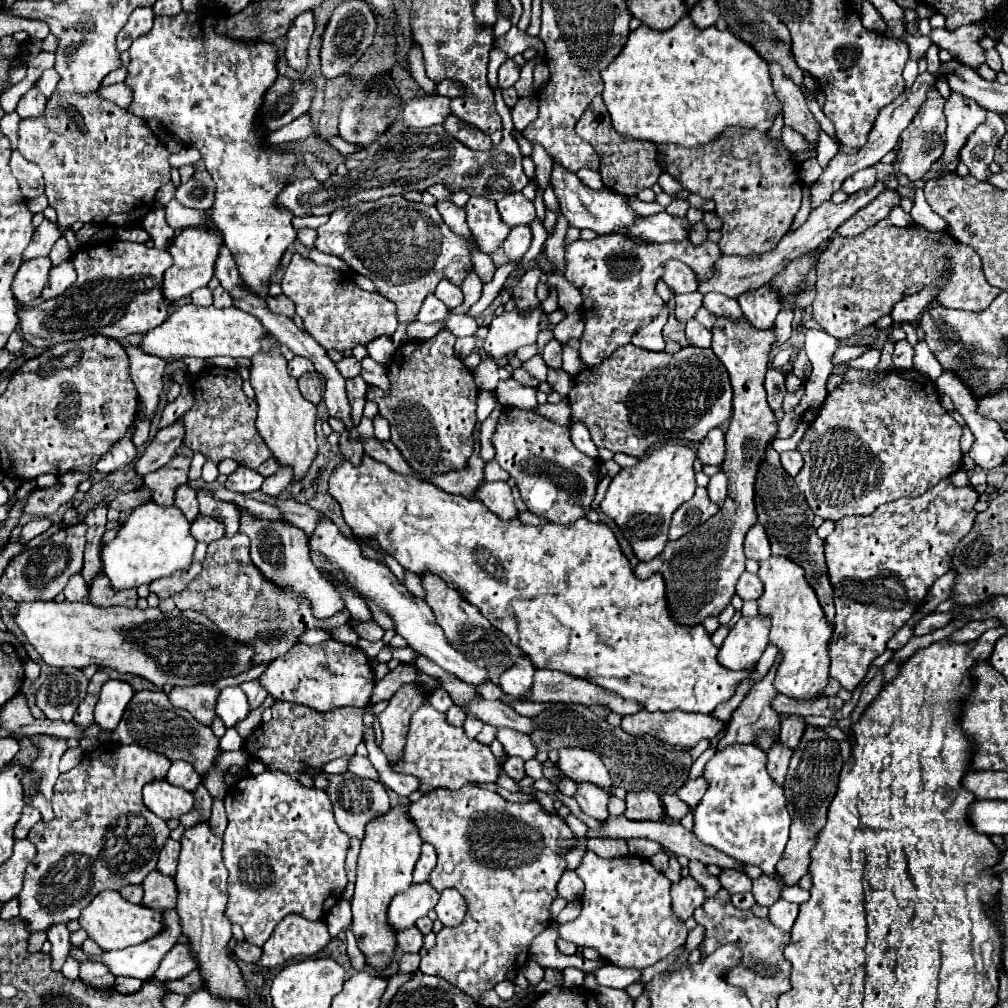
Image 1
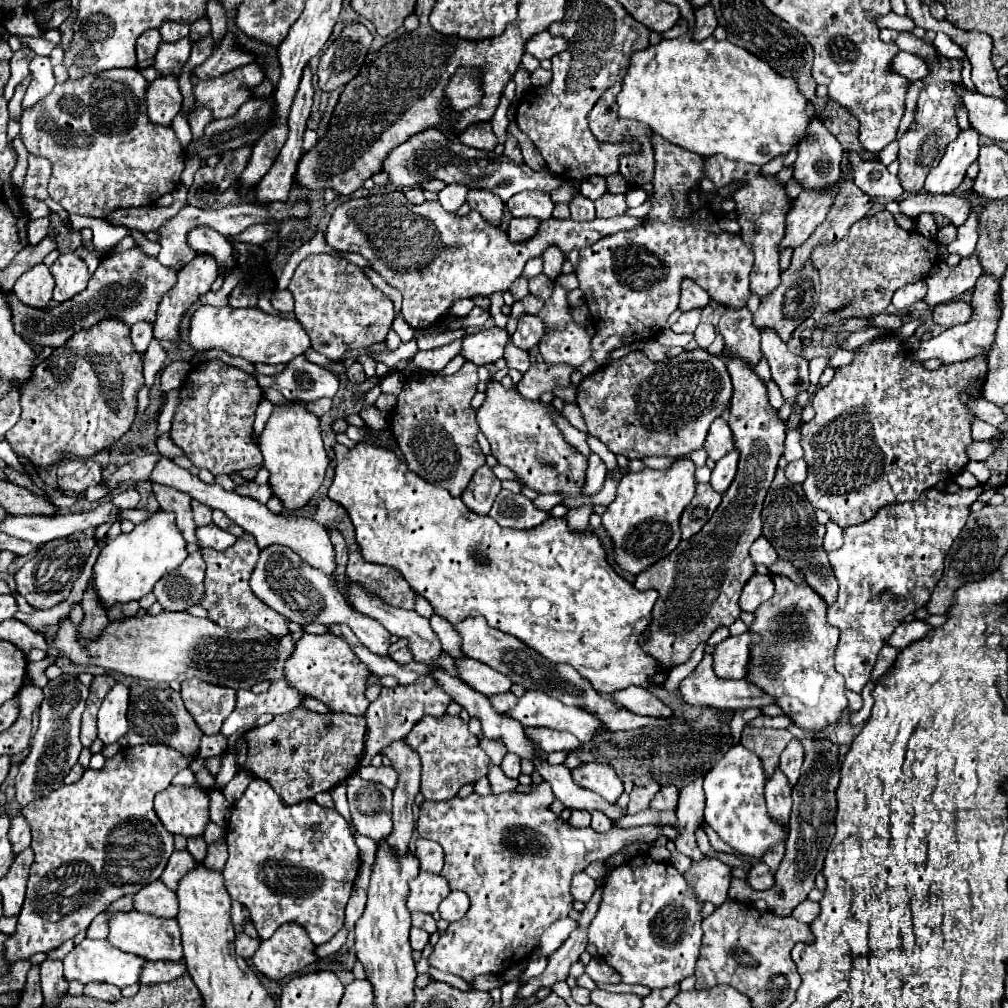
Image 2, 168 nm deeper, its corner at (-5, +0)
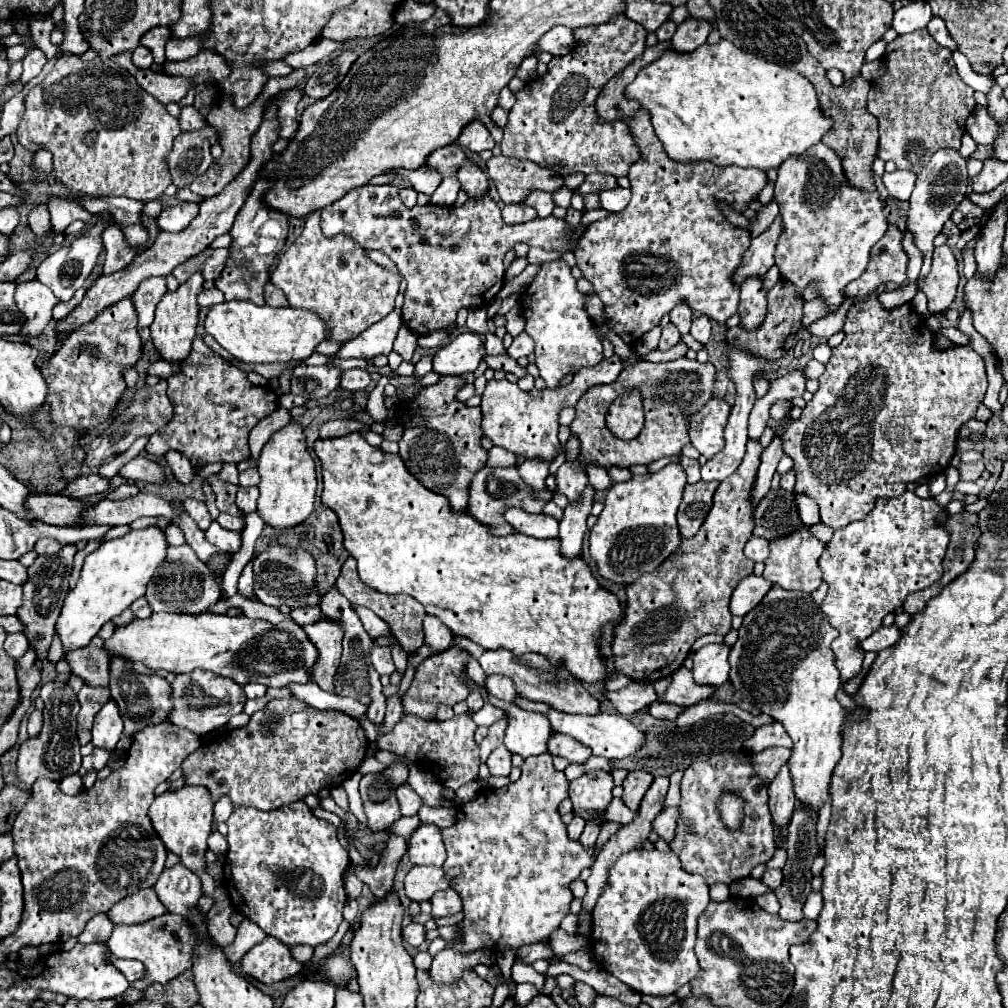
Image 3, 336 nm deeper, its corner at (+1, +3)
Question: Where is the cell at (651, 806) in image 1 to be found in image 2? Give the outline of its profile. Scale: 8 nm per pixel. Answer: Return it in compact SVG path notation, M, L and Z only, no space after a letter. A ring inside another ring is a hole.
M640 777L634 781L634 789L630 793L630 803L628 803L628 813L634 815L642 809L650 807L652 797L660 791L660 785L652 777Z

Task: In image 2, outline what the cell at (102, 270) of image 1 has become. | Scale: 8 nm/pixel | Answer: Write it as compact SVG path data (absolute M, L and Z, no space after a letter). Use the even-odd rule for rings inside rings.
M132 247L122 253L110 253L100 259L98 269L88 281L88 287L74 295L64 303L56 303L52 307L34 309L18 301L18 297L10 295L8 303L12 305L12 323L16 333L24 337L28 343L36 343L42 347L62 347L72 339L80 329L90 329L104 319L118 319L124 325L134 325L138 321L146 321L150 325L156 323L156 309L164 293L168 293L176 285L176 269L164 267L156 257L146 255L140 247Z

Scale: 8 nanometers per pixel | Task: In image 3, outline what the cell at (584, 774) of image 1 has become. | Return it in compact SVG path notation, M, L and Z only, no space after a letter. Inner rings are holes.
M596 770L586 772L580 778L570 782L570 800L574 804L574 814L582 818L590 818L592 812L604 812L612 800L612 776L610 772Z

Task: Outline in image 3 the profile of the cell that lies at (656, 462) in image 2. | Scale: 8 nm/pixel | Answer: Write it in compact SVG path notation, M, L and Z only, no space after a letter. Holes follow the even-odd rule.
M682 456L682 462L680 464L682 464L682 468L688 474L688 484L696 484L700 480L700 464L698 464L698 460L692 460L692 458Z

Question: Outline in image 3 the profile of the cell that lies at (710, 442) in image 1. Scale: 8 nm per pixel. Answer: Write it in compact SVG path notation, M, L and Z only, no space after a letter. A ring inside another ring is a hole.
M712 396L702 410L686 416L690 444L708 460L724 448L724 428L730 410L732 406L724 398Z

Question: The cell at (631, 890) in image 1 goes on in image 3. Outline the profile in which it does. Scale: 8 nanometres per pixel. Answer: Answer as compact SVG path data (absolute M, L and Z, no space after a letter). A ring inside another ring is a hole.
M632 850L620 856L610 872L602 896L594 906L594 928L592 928L592 950L596 952L596 962L616 976L620 982L630 986L640 994L668 996L680 986L696 978L700 964L694 954L696 944L696 920L708 906L708 886L702 876L688 874L680 866L680 858L674 852L658 850Z

